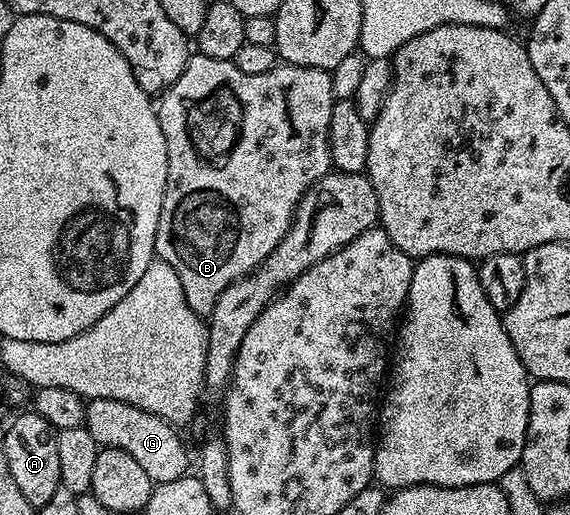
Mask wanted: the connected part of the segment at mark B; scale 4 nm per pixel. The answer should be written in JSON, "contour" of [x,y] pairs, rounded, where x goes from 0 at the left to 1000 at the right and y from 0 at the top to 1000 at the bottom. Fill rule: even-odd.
{"contour":[[[351,101],[333,111],[321,148],[307,155],[300,173],[281,184],[272,212],[275,231],[286,249],[286,272],[293,272],[293,365],[286,381],[286,404],[279,412],[279,435],[272,450],[268,483],[281,507],[300,513],[307,530],[321,551],[321,567],[328,575],[333,598],[354,614],[363,614],[377,598],[377,583],[412,544],[430,538],[446,524],[456,509],[496,466],[514,433],[514,414],[521,410],[521,396],[549,359],[567,340],[579,336],[577,313],[577,243],[588,184],[584,179],[584,146],[575,136],[546,132],[544,128],[511,128],[488,124],[475,132],[475,140],[460,140],[456,148],[440,148],[433,140],[419,140],[405,117],[377,117],[370,109]]]}

